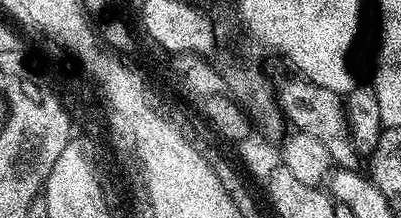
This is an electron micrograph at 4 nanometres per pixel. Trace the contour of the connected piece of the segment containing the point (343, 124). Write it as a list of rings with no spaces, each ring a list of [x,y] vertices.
[[[294,74],[291,80],[283,82],[279,88],[276,88],[276,103],[280,109],[281,115],[286,116],[295,125],[297,131],[311,135],[319,140],[321,145],[328,150],[333,163],[338,168],[359,167],[360,153],[350,137],[350,127],[346,121],[346,106],[343,97],[337,92],[328,90],[321,82],[314,84],[310,78],[303,78],[301,75]]]

